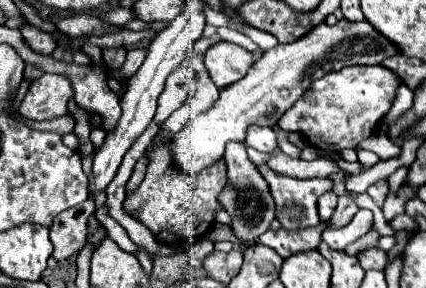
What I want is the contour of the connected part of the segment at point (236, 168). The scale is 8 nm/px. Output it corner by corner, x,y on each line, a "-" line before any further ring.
229,142
223,160
227,166
227,184
223,186
223,192
219,194
219,204
223,204
223,210
231,216
229,228
233,230
237,240
243,240
243,244
257,242
259,236
267,232
271,222
275,220
275,200
267,188
265,178
249,160
245,152
245,144

